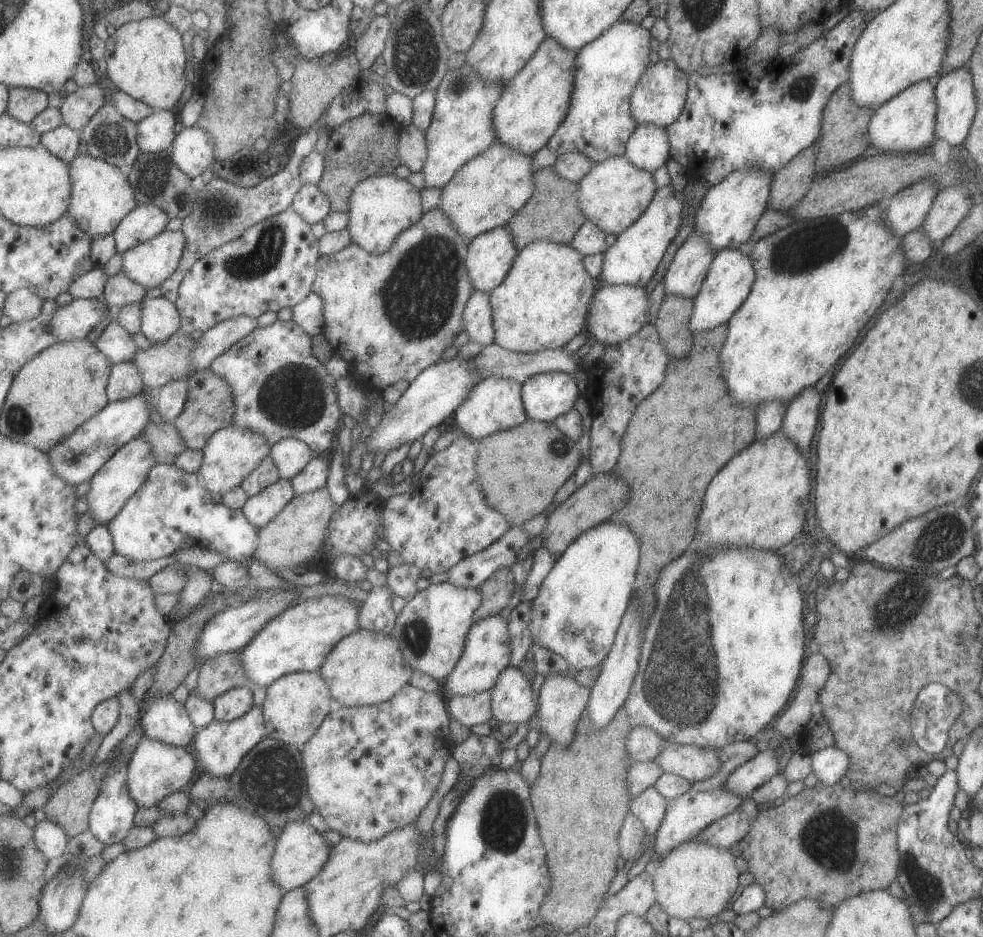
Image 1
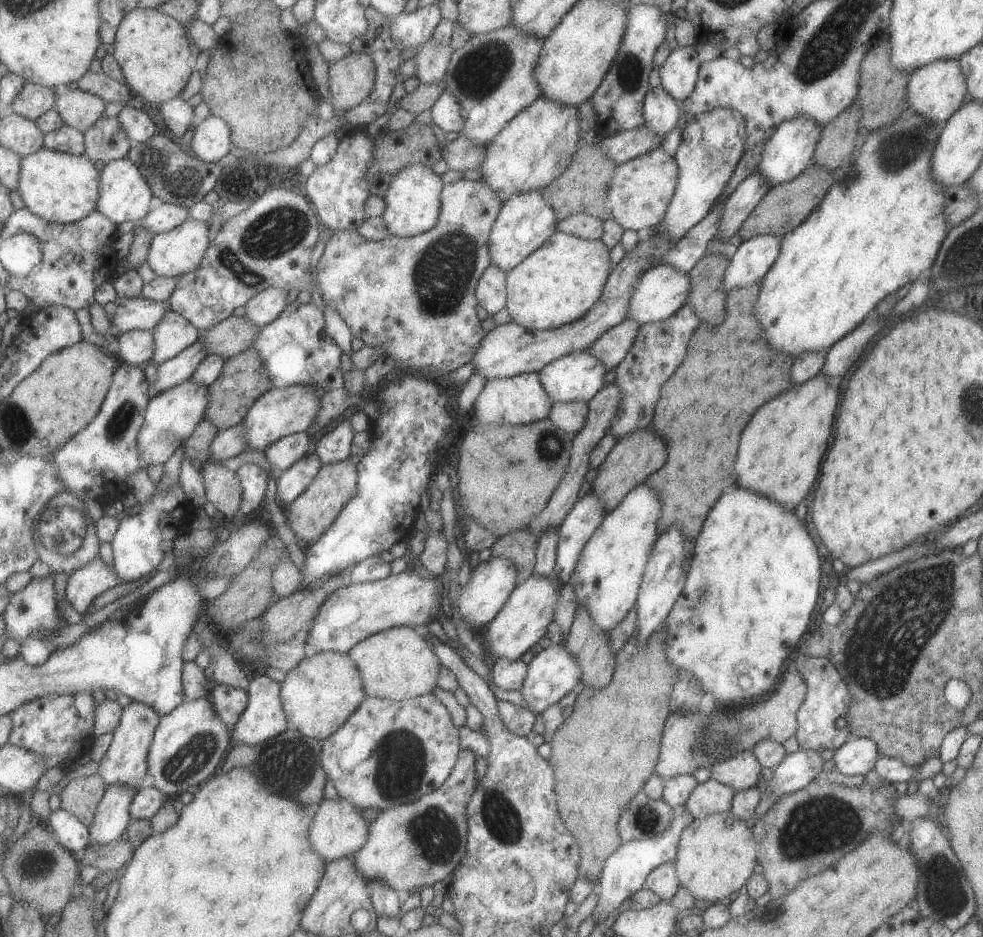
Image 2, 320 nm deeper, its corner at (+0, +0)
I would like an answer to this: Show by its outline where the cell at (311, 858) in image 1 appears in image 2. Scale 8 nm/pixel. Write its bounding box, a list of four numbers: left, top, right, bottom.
[310,798,371,862]

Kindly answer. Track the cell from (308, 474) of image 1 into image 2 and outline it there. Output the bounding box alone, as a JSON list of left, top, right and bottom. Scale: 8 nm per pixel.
[316,418,356,465]

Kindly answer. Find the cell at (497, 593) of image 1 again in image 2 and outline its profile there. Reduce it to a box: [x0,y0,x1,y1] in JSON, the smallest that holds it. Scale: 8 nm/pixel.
[491,528,536,584]

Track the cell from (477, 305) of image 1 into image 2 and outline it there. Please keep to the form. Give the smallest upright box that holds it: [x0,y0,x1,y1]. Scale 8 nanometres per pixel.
[477,265,506,315]

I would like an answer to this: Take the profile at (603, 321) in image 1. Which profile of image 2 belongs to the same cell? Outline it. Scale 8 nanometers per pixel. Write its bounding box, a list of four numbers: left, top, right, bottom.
[625,262,690,325]

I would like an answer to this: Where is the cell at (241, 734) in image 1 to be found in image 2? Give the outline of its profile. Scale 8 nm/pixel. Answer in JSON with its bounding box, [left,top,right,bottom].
[232,672,292,745]

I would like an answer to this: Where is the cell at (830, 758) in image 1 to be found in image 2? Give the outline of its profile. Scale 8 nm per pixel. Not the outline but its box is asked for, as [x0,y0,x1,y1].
[832,736,880,776]

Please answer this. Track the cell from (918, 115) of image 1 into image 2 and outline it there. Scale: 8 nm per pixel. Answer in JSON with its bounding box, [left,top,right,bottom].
[906,59,966,122]

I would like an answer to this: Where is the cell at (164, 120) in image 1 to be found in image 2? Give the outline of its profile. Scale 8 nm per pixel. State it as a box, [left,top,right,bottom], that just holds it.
[117,103,157,142]

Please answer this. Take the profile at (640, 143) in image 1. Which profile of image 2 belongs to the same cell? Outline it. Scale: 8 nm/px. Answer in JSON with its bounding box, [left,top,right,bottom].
[642,87,680,140]

